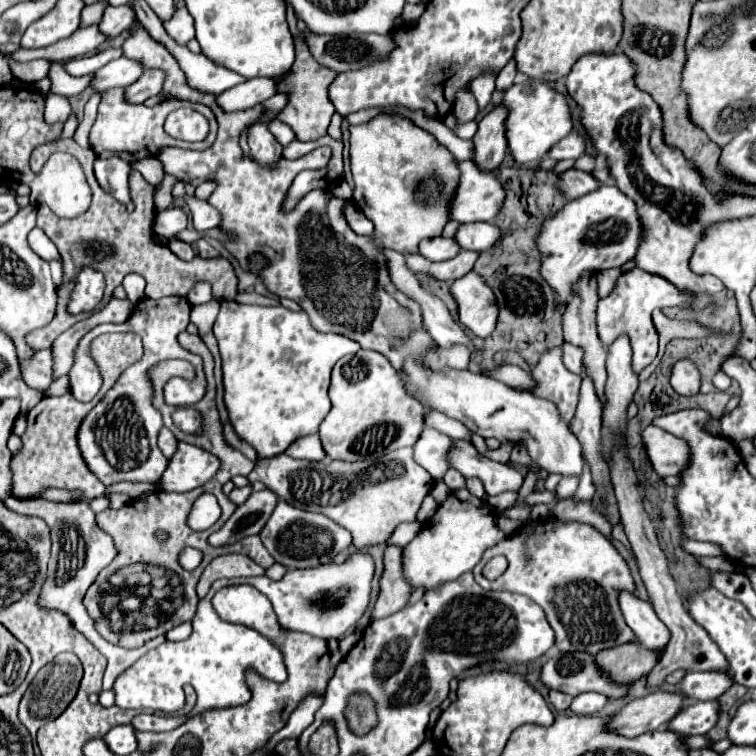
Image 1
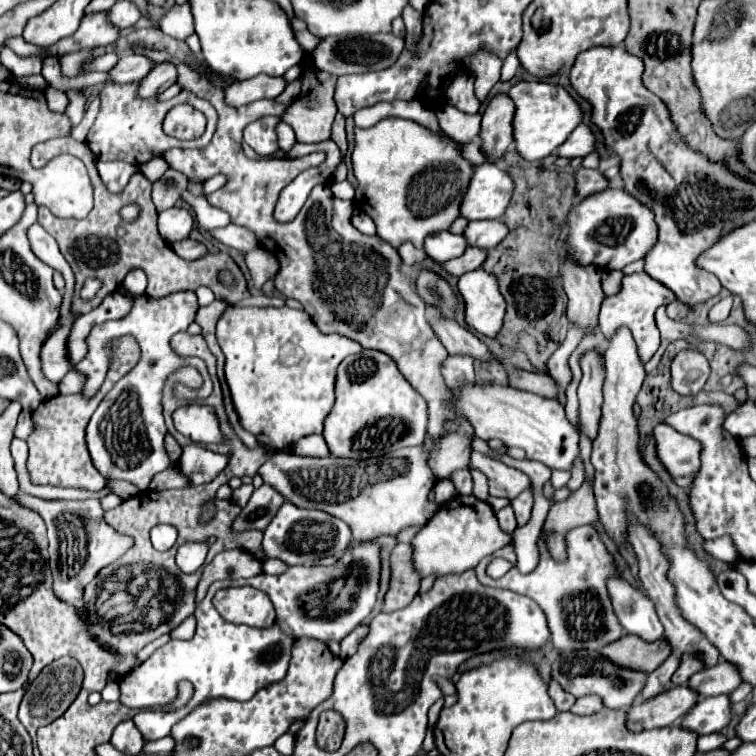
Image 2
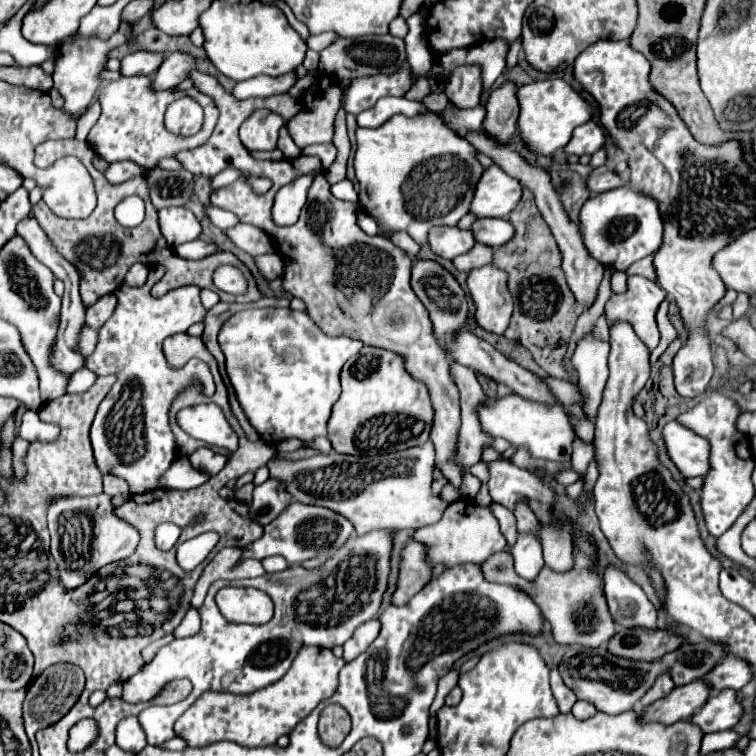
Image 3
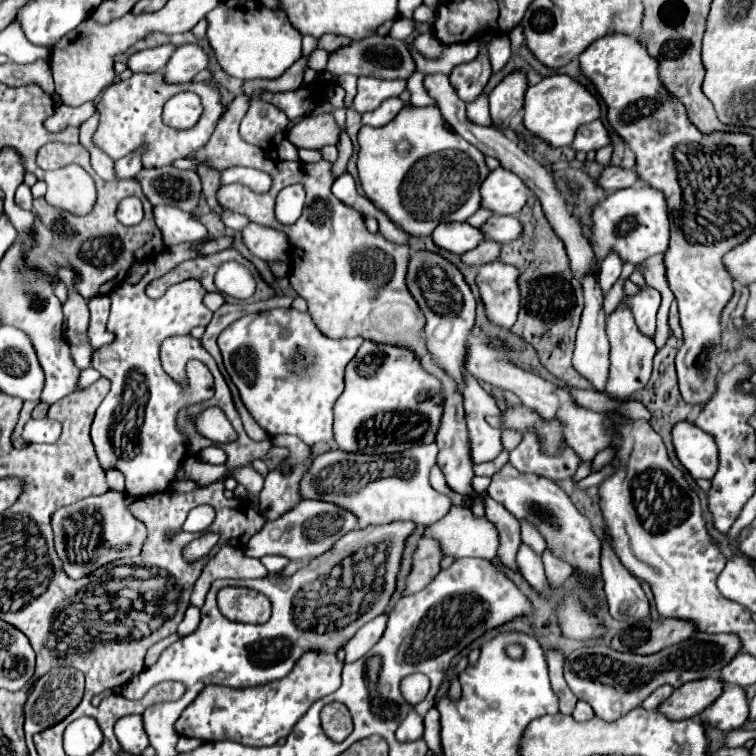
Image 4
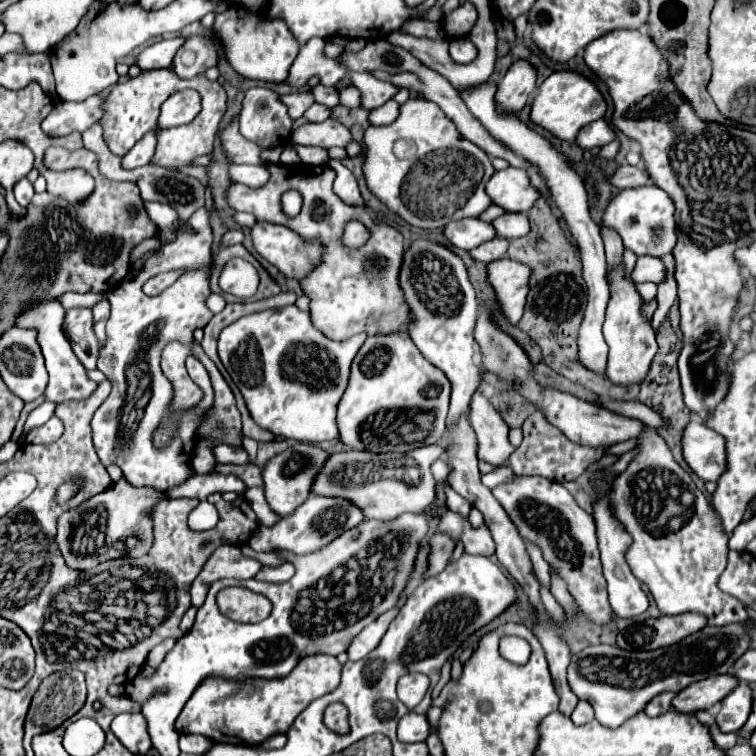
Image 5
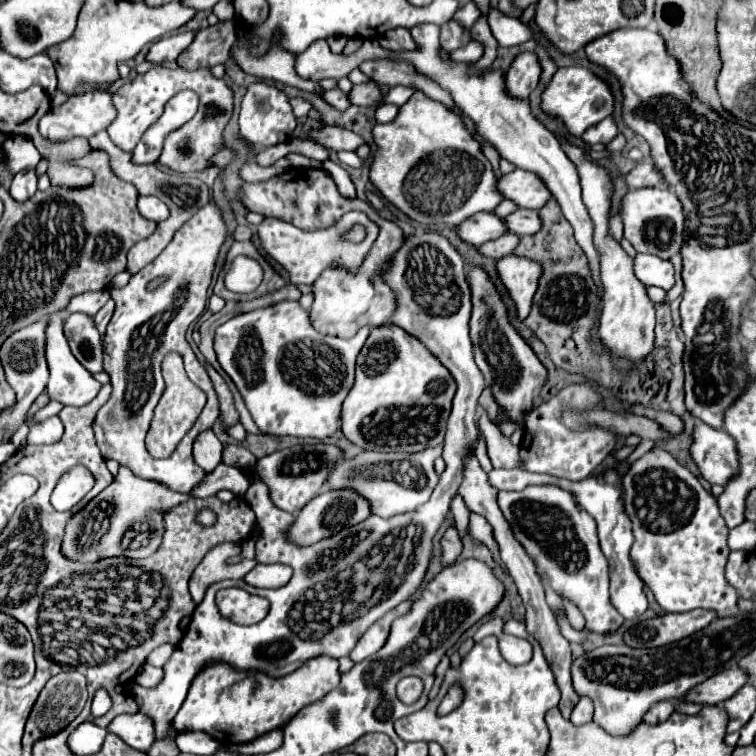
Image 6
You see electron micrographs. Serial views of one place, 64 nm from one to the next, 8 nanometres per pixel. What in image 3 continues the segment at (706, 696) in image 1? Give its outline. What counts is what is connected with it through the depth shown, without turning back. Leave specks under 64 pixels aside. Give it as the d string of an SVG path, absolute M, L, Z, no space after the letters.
M726 656L724 662L720 662L704 680L712 686L712 690L718 692L722 688L740 690L754 678L752 678L752 668L748 666L748 662L736 656Z

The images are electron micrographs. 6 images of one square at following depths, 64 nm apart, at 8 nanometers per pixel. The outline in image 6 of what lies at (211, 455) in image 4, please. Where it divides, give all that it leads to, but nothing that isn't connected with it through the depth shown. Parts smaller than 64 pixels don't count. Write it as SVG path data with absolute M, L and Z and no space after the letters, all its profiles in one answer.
M230 444L230 446L226 446L224 452L222 452L222 462L244 470L244 468L250 468L250 466L256 464L256 456L254 456L252 452L248 452L246 448L242 448L242 446Z

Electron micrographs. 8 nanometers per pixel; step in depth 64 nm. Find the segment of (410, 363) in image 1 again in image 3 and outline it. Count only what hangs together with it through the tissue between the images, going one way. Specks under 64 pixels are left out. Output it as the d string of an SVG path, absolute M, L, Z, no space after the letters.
M510 394L500 400L488 402L488 406L480 410L480 420L482 420L482 428L488 434L502 436L508 442L512 442L512 446L516 446L516 448L526 446L534 458L564 462L572 454L574 432L560 406L546 408L536 402L528 402L528 400L520 398L518 394Z

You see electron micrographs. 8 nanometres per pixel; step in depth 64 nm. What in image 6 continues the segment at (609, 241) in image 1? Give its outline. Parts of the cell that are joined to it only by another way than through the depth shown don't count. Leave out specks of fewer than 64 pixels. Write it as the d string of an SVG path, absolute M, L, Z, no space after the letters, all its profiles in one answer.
M638 188L630 190L624 198L624 206L620 210L624 218L624 238L636 248L636 252L654 254L662 260L670 260L680 254L686 236L686 214L680 206L676 194L670 188Z

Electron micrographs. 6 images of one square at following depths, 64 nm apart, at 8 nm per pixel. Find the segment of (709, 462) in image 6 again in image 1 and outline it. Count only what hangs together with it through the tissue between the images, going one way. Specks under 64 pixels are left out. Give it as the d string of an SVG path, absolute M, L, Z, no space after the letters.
M648 426L642 436L650 462L660 476L666 478L678 476L680 470L684 472L684 466L688 466L690 462L688 444L684 444L684 440L676 438L674 434L668 434L666 430L660 430L658 426Z

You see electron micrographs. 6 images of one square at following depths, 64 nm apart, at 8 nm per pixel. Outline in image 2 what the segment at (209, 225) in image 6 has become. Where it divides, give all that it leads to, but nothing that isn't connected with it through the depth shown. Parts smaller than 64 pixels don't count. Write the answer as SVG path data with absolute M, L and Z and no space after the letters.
M124 290L124 296L132 298L132 310L120 320L108 320L104 324L92 328L92 332L86 340L88 354L80 364L76 364L76 368L86 374L94 374L94 372L106 374L110 368L110 348L108 348L110 338L108 336L132 334L136 338L136 342L140 346L140 360L126 376L122 376L114 384L114 388L108 392L108 396L96 408L94 416L88 424L88 430L86 430L86 442L88 442L92 462L104 478L128 480L140 492L144 492L144 490L148 490L152 478L170 466L170 458L168 458L168 452L164 446L164 438L166 438L168 430L166 430L164 414L162 414L162 390L164 390L168 376L184 366L194 366L202 374L204 386L198 392L192 390L190 396L200 396L200 398L210 396L212 380L206 370L206 364L200 358L182 360L168 346L170 338L176 332L186 330L196 318L198 298L194 292L190 292L190 290L174 292L160 300L150 298L146 294L130 294L128 290Z

